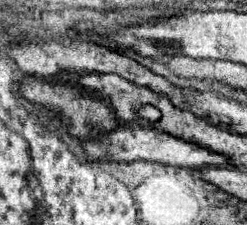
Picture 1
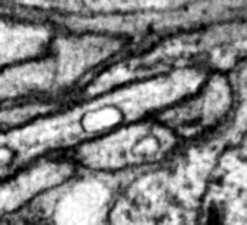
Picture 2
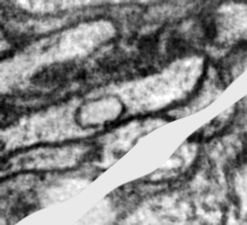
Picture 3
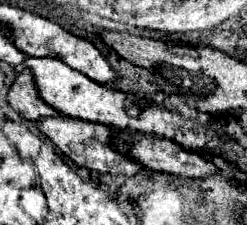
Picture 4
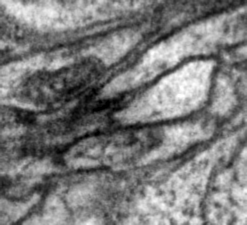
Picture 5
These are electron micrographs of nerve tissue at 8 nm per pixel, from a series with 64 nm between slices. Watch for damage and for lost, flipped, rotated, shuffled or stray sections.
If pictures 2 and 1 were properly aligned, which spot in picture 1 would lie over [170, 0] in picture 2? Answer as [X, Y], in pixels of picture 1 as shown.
[80, 0]

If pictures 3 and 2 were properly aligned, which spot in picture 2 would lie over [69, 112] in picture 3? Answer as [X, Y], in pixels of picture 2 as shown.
[76, 121]

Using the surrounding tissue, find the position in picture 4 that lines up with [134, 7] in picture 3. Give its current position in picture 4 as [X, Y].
[98, 19]

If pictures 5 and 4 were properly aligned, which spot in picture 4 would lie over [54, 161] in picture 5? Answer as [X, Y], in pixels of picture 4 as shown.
[193, 163]

